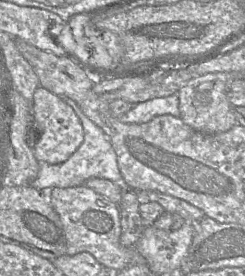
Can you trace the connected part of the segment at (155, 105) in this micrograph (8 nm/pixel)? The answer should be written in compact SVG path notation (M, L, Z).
M178 93L139 103L119 119L126 124L144 124L161 115L180 117Z

